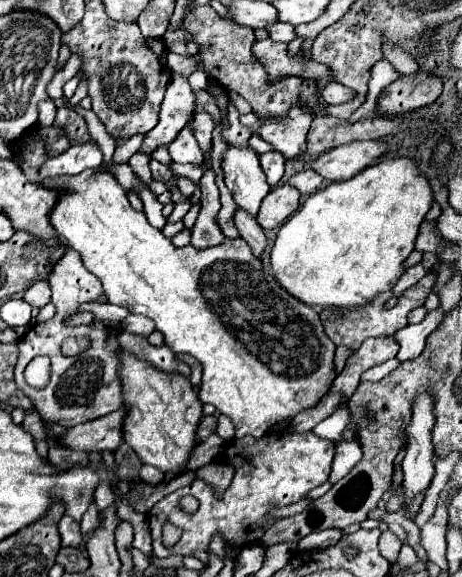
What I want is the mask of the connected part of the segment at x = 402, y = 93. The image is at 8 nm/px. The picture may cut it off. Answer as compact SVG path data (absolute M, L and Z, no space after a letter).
M425 69L415 75L401 75L387 85L377 101L379 115L395 115L433 103L441 95L441 79Z

